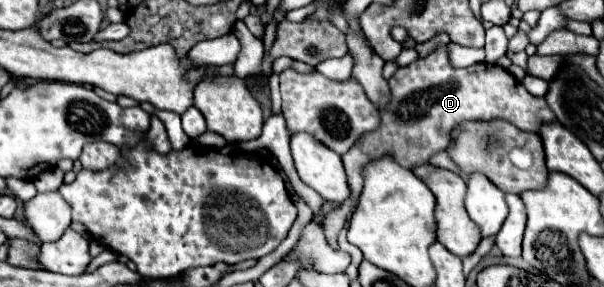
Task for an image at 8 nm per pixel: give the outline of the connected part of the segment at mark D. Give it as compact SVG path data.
M445 48L435 50L427 58L415 60L413 64L399 68L393 78L389 78L389 86L393 102L387 110L381 110L381 126L373 132L363 134L355 142L355 146L351 146L351 150L341 156L351 194L345 202L319 218L323 234L331 248L339 248L337 236L345 226L347 214L351 212L355 198L361 194L361 168L367 162L391 154L405 168L421 166L429 162L433 154L449 148L449 144L453 142L453 130L463 122L505 120L525 132L535 134L539 134L543 124L555 122L555 114L547 110L547 102L529 94L513 74L497 64L487 62L473 64L469 68L453 68L447 60Z

